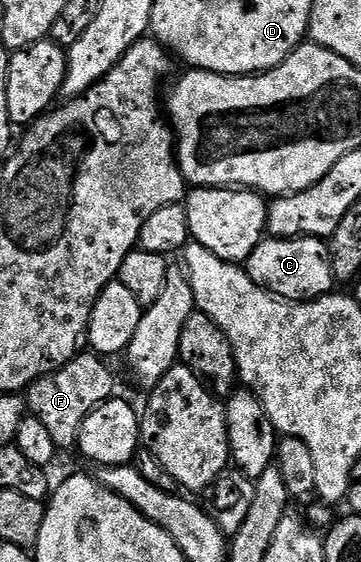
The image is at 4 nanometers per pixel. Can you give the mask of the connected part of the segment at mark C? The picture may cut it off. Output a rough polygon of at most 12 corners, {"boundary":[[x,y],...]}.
{"boundary":[[262,239],[243,264],[279,300],[334,291],[329,246]]}

